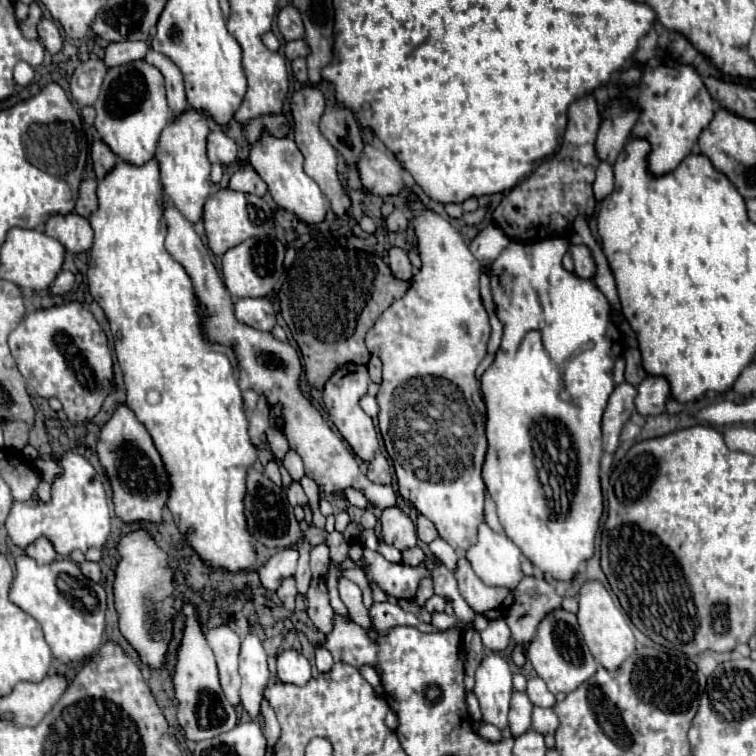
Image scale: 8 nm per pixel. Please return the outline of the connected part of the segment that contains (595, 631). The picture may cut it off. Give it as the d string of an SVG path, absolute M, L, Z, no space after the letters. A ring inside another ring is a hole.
M586 581L582 585L578 593L578 605L578 623L594 659L608 671L616 671L622 661L636 649L636 639L630 629L633 626L630 617L620 604L615 603L613 596L600 581Z

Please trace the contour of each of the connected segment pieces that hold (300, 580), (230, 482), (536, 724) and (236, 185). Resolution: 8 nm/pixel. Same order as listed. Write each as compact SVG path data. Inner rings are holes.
M302 543L300 545L300 559L298 559L298 569L294 573L296 577L296 585L298 585L298 593L300 595L306 595L308 587L310 587L310 581L312 581L312 573L310 573L310 547L308 543Z
M186 109L172 121L172 125L164 127L156 147L158 161L152 159L142 167L120 161L104 179L98 181L98 209L90 215L94 245L88 251L88 289L110 321L116 357L124 371L126 403L152 435L156 449L168 467L172 479L168 509L174 515L178 531L210 567L240 571L256 561L256 553L246 531L242 503L244 475L256 461L256 447L248 437L248 419L242 409L237 363L228 347L208 345L202 337L192 281L184 267L166 251L166 233L160 233L162 185L168 201L172 201L190 223L196 223L202 217L202 207L212 185L210 161L206 157L208 133L210 127L206 113L202 109Z
M534 707L532 713L532 729L540 731L542 735L546 733L556 733L558 727L558 717L552 709L544 709L544 707Z
M240 169L236 171L230 181L228 181L228 189L232 191L240 191L240 193L252 193L252 195L264 195L266 193L266 183L260 179L260 175L252 169Z

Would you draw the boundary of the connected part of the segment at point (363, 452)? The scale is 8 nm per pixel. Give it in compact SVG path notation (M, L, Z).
M344 365L340 367L332 379L326 383L324 387L324 405L330 413L332 423L338 427L338 431L342 433L342 437L350 443L350 447L354 449L354 453L364 459L370 461L373 459L378 449L378 435L376 435L376 427L371 417L368 417L362 407L360 407L360 399L366 395L368 385L370 385L370 377L368 377L368 369L364 365Z

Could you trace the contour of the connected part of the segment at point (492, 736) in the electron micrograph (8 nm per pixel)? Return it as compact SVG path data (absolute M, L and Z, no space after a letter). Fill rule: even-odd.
M480 723L480 727L478 727L478 735L484 737L484 739L488 739L488 741L500 741L500 739L502 739L500 729L494 727L494 725L490 725L490 723Z

